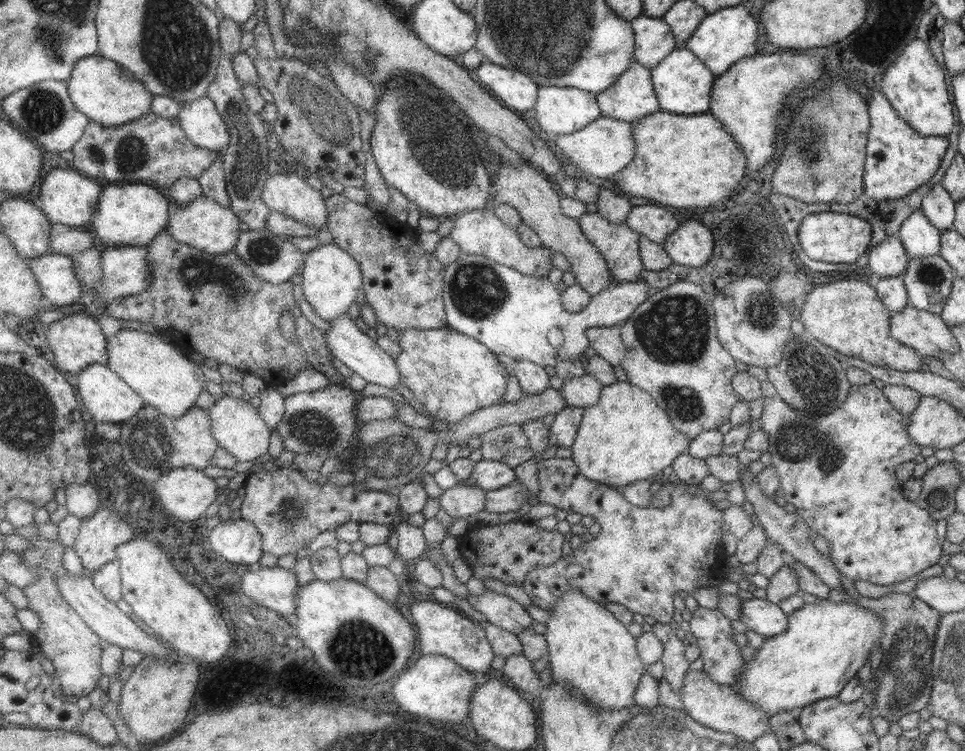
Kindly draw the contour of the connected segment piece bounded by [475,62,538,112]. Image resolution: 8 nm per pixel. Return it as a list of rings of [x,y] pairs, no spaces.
[[[481,62],[475,74],[477,80],[487,86],[497,100],[503,102],[503,106],[517,112],[534,108],[538,88],[529,76],[501,66],[493,66],[491,62]]]

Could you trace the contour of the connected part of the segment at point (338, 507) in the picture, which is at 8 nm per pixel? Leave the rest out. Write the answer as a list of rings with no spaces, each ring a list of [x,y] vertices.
[[[277,468],[275,471],[253,471],[243,484],[245,494],[239,516],[252,522],[259,531],[262,552],[279,558],[295,554],[306,547],[318,534],[334,531],[345,522],[374,522],[389,525],[395,518],[398,498],[381,491],[353,490],[353,485],[332,485],[323,479],[309,481],[297,469]]]

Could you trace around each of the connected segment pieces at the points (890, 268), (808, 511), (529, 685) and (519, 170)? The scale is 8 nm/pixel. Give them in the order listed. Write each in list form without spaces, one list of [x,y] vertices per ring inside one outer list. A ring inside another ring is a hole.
[[[899,234],[890,235],[868,250],[868,267],[880,278],[902,276],[910,257],[901,245]]]
[[[873,383],[861,386],[851,384],[847,398],[845,398],[843,404],[840,404],[839,408],[833,410],[833,412],[822,414],[821,416],[808,416],[808,414],[803,414],[800,410],[793,410],[777,396],[772,396],[771,398],[761,397],[761,400],[764,403],[762,415],[760,416],[762,422],[760,429],[766,432],[768,438],[766,452],[769,452],[771,455],[770,465],[775,469],[779,477],[780,487],[783,491],[785,501],[795,507],[794,513],[798,514],[805,521],[805,524],[807,524],[810,530],[827,541],[830,548],[830,560],[841,574],[853,581],[867,581],[874,585],[889,586],[911,578],[937,562],[937,559],[942,553],[940,541],[935,534],[936,520],[931,518],[926,510],[916,506],[915,501],[911,502],[905,498],[902,491],[902,484],[896,479],[894,473],[897,466],[902,462],[911,461],[920,453],[920,445],[913,442],[908,435],[906,429],[908,415],[897,412],[885,398],[882,389],[875,387]]]
[[[522,653],[505,657],[502,676],[509,678],[512,688],[518,692],[536,694],[541,692],[538,672],[531,667],[532,661],[527,660]]]
[[[528,163],[520,166],[501,164],[498,172],[493,178],[493,195],[495,204],[505,203],[518,212],[521,221],[525,226],[535,232],[541,241],[541,247],[555,253],[562,254],[567,262],[571,274],[575,277],[576,283],[590,298],[596,296],[613,283],[609,278],[605,260],[597,252],[597,248],[591,245],[583,236],[578,222],[575,219],[565,217],[559,207],[559,196],[551,188],[551,182],[541,173],[539,168],[535,168]]]

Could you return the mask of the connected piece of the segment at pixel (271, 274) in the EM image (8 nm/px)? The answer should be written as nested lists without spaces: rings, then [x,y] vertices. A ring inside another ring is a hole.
[[[265,229],[240,233],[232,251],[237,254],[237,257],[248,266],[255,276],[269,282],[269,284],[290,281],[290,278],[295,275],[295,271],[304,262],[304,254],[291,244],[290,238],[273,235]]]

